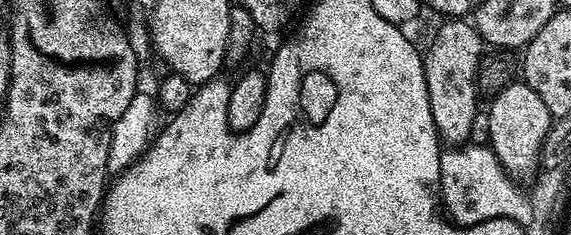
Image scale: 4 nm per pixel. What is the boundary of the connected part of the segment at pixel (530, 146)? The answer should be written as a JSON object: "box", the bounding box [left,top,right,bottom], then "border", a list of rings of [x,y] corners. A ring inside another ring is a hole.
{"box":[488,82,551,171],"border":[[[510,82],[492,100],[493,105],[489,108],[488,147],[493,149],[498,158],[505,160],[507,166],[524,171],[531,166],[532,160],[536,160],[537,147],[543,145],[548,136],[551,117],[547,106],[543,106],[543,98],[539,98],[539,94],[535,94],[535,90],[531,90],[531,86],[524,82]]]}

